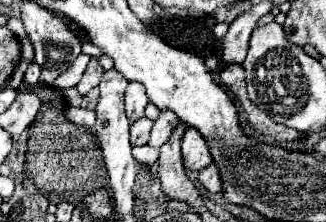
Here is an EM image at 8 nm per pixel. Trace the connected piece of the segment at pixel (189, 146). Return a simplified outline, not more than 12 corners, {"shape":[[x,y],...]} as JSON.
{"shape":[[187,128],[181,154],[189,170],[213,162],[207,142],[195,128]]}

